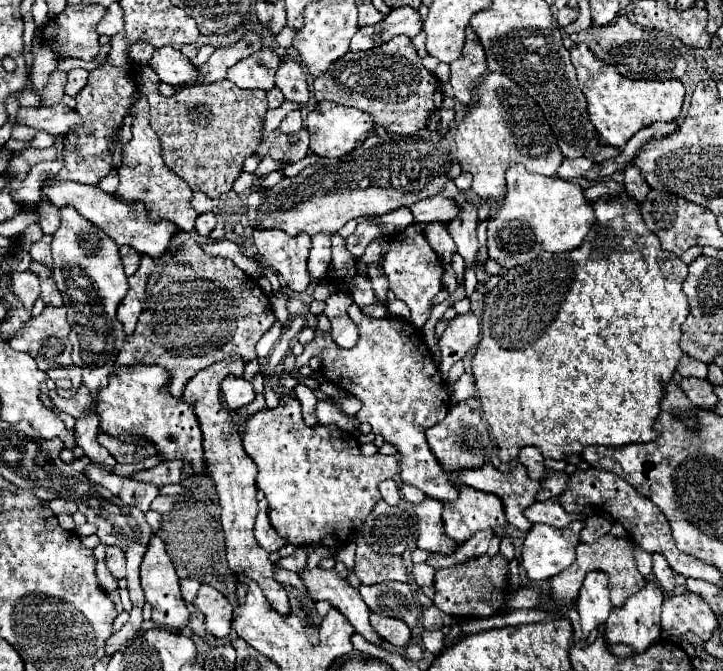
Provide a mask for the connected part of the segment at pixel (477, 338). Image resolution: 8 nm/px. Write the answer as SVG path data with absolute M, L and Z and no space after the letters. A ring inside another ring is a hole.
M475 312L457 314L453 320L449 320L443 336L439 338L441 376L447 378L449 368L457 360L461 360L469 350L473 350L479 342L481 342L481 330L479 330L479 318L475 316Z

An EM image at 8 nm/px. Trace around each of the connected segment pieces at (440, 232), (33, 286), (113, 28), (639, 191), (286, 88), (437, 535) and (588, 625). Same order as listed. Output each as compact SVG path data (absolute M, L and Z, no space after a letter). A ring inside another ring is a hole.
M439 222L427 224L425 236L427 236L431 248L439 254L441 262L443 262L443 264L451 264L451 258L453 258L453 254L457 252L457 248L455 248L455 242L451 240L449 232L445 230L445 226L439 224Z
M13 272L13 290L27 310L33 308L33 302L39 298L39 278L33 272Z
M113 2L107 8L107 14L103 16L103 20L97 26L99 34L107 34L107 36L115 36L119 30L123 28L123 10L119 6L119 2Z
M627 166L623 174L625 174L623 184L625 184L625 192L627 192L627 196L635 198L637 202L643 202L643 200L647 198L647 194L649 194L649 190L651 190L651 188L649 188L649 184L643 180L643 176L641 176L639 168Z
M291 58L279 66L275 84L283 92L283 96L291 102L297 102L303 106L309 98L309 84L307 84L303 66Z
M423 500L419 504L413 504L413 510L419 520L417 548L437 554L453 554L455 542L443 532L443 520L441 520L443 504L437 500Z
M593 570L585 576L583 588L575 598L575 608L581 616L585 636L599 624L607 622L613 604L609 600L609 576L605 572Z

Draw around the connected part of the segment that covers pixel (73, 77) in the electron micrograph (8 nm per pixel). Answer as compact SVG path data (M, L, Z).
M75 68L69 72L67 76L67 84L65 84L65 94L67 96L77 96L81 92L81 88L87 84L87 70L83 68Z

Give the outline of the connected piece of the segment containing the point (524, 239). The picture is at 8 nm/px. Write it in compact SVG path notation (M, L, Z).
M523 164L507 170L507 192L501 208L489 222L487 248L489 258L503 268L515 268L533 260L541 252L569 252L581 246L583 238L595 224L591 202L585 200L583 190L557 176L531 174Z

